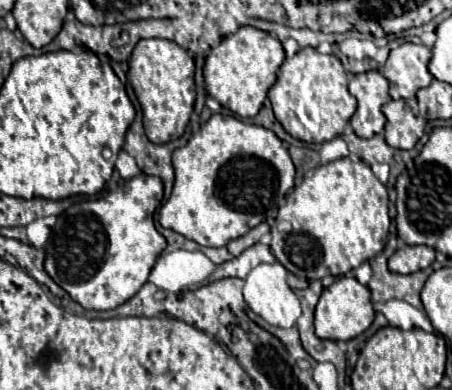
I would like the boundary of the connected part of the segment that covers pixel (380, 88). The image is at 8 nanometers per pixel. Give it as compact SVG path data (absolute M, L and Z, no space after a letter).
M377 70L355 74L349 80L349 92L357 98L357 110L350 120L354 132L364 139L379 134L385 126L381 108L391 100L387 78Z

